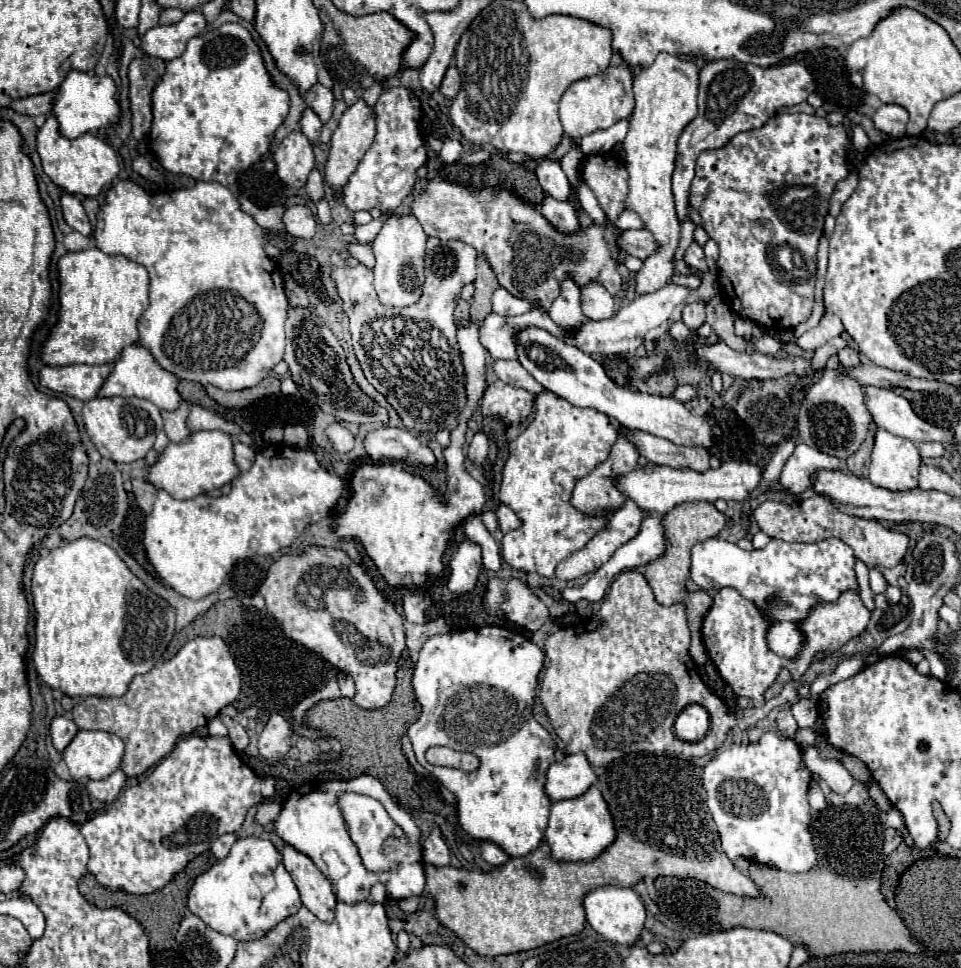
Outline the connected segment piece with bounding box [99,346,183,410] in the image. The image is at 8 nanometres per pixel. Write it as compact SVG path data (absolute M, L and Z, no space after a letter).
M127 346L121 358L113 364L111 376L105 380L99 396L137 396L153 402L159 410L177 410L181 406L181 396L177 392L179 378L173 372L167 372L159 366L155 356L143 346Z

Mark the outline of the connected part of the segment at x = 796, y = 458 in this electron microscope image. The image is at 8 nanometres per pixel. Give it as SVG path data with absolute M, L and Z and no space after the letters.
M797 438L795 450L783 466L781 484L789 488L789 492L801 492L801 488L809 488L815 482L815 474L819 470L839 470L841 458L825 454L813 446L807 446Z

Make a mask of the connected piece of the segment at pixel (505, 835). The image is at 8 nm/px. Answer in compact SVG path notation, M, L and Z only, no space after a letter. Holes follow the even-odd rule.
M485 626L485 628L477 628L477 630L463 630L463 632L447 632L447 634L441 634L441 636L433 636L425 642L425 646L421 648L421 654L419 654L419 662L415 666L415 672L413 672L413 688L415 688L415 696L417 700L421 702L423 706L423 712L419 716L419 720L409 726L407 730L407 736L411 738L411 744L413 744L413 750L415 750L415 756L417 756L417 762L429 770L433 776L437 776L443 786L447 786L455 796L457 796L457 814L459 814L459 824L461 828L477 838L477 840L489 840L493 844L497 844L499 848L503 848L509 856L527 856L529 852L533 852L541 838L543 838L543 832L547 828L547 820L549 820L549 808L551 808L551 798L545 794L545 774L537 768L537 760L539 758L549 758L551 752L553 752L553 738L551 734L533 718L533 698L535 698L535 688L537 688L537 676L543 668L543 652L539 646L535 646L531 640L523 638L521 634L515 634L511 630L505 630L505 628L499 628L499 626ZM431 746L447 746L447 748L453 748L453 750L459 750L459 752L471 752L479 758L481 766L479 770L475 772L463 772L463 770L455 770L455 768L443 768L443 766L431 766L427 760L425 760L425 752L427 748Z

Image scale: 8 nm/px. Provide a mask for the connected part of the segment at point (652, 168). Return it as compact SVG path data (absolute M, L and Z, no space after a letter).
M659 54L649 68L643 68L633 80L635 110L629 118L629 132L623 140L625 164L629 172L629 194L625 208L637 212L645 228L655 236L657 252L643 260L639 272L633 274L633 290L649 294L669 284L675 270L675 250L679 246L679 218L675 212L671 176L677 156L677 140L685 126L697 116L699 70L695 62L679 60L671 54Z

